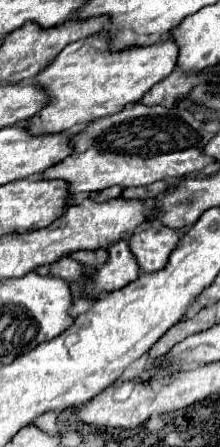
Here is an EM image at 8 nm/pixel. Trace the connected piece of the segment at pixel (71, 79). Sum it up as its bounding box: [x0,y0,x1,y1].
[26,33,178,135]

